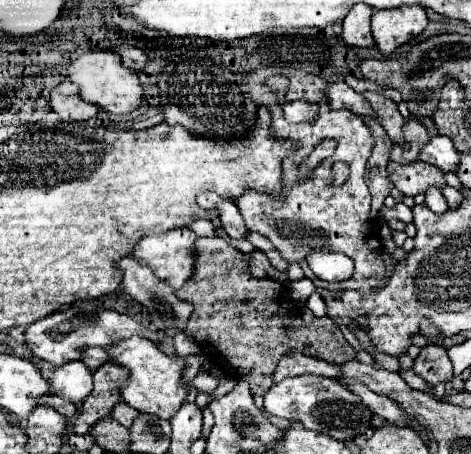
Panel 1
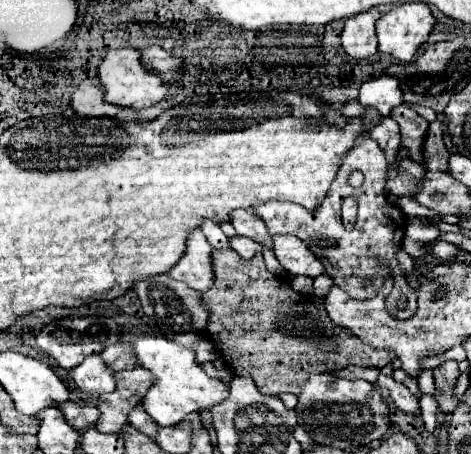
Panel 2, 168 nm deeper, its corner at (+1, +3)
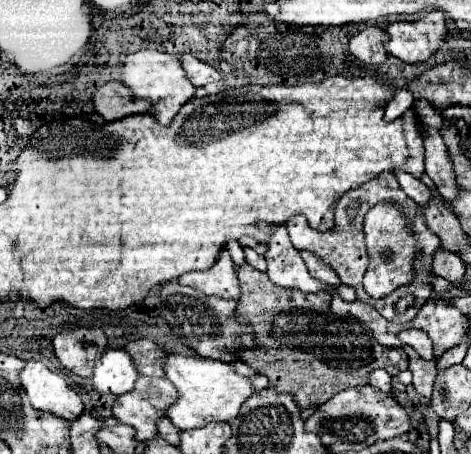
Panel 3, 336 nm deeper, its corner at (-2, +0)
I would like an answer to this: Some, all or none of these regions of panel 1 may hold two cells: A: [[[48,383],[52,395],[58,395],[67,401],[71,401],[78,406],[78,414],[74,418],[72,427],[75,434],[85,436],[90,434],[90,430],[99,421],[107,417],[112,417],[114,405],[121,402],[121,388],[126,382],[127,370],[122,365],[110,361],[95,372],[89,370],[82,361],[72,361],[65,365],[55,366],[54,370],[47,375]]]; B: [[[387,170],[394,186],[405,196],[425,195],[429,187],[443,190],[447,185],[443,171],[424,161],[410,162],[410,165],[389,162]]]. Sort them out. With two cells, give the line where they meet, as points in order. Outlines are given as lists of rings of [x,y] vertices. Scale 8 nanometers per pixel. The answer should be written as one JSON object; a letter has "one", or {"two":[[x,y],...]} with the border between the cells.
{"A":{"two":[[93,372],[92,390],[79,406]]},"B":"one"}

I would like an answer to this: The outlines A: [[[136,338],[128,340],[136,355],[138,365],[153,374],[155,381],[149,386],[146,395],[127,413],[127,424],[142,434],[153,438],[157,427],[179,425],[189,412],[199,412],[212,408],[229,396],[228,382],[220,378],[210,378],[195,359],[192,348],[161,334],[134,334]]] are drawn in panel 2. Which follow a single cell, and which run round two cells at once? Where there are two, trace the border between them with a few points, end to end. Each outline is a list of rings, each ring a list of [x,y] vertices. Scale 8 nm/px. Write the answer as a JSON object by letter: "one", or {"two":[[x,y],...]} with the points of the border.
{"A":{"two":[[141,403],[140,405],[143,409],[159,425]]}}

